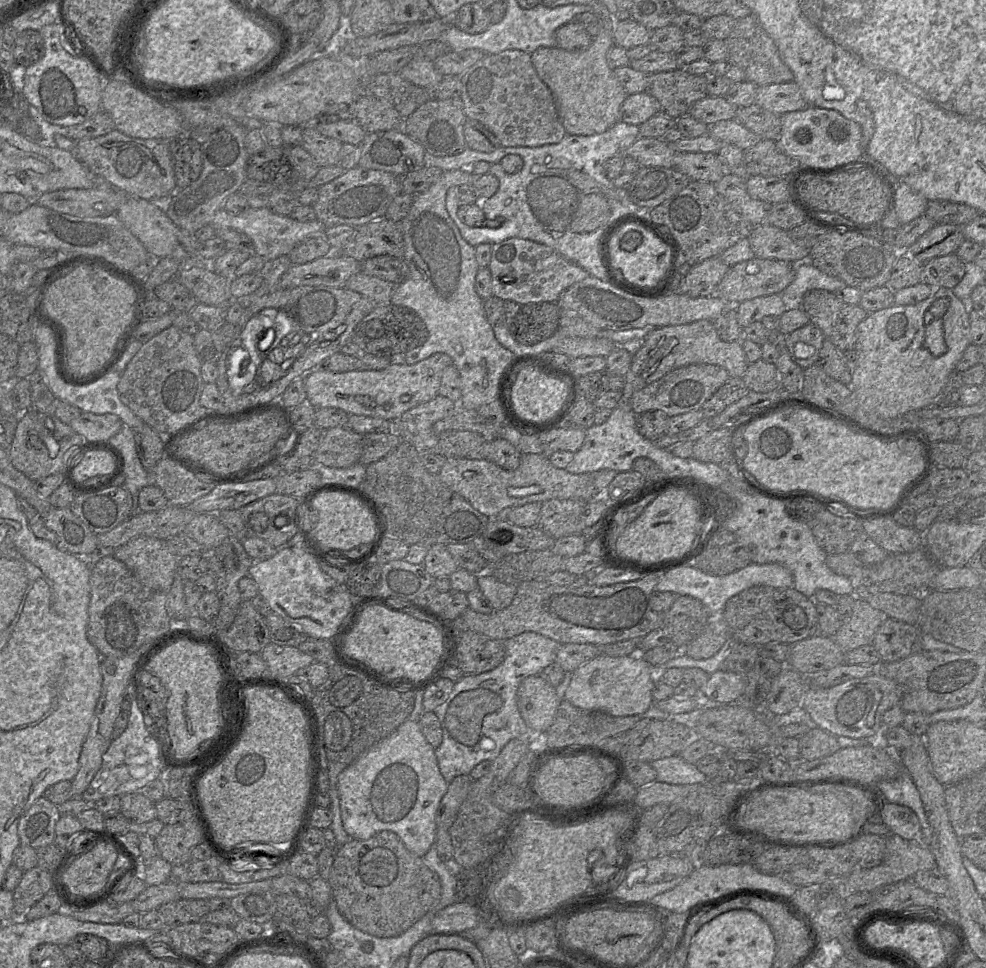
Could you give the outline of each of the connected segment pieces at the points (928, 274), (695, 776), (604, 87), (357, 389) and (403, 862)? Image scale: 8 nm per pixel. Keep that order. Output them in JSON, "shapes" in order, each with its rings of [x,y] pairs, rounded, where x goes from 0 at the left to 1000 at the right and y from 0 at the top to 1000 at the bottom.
{"shapes":[[[[970,261],[944,268],[935,274],[934,291],[946,298],[968,298],[978,286],[980,273]]],[[[690,780],[658,787],[665,796],[665,807],[678,810],[713,810],[718,805],[705,789],[695,786]]],[[[610,28],[593,53],[576,54],[567,49],[548,49],[539,56],[547,81],[561,98],[566,120],[575,138],[609,138],[630,125],[630,110],[637,97],[616,64],[616,56],[622,46],[620,32]]],[[[442,365],[419,377],[401,372],[386,382],[337,384],[318,381],[307,389],[310,416],[317,423],[340,421],[353,429],[373,430],[401,436],[412,425],[444,408],[449,383],[456,377],[458,377],[456,368]]],[[[386,858],[372,868],[356,867],[347,874],[343,874],[332,910],[337,921],[337,930],[339,931],[346,945],[357,957],[364,960],[365,962],[386,969],[400,968],[412,962],[416,957],[428,948],[435,940],[440,938],[447,927],[447,911],[443,902],[430,890],[429,885],[425,885],[415,879],[404,863],[398,858]]]]}

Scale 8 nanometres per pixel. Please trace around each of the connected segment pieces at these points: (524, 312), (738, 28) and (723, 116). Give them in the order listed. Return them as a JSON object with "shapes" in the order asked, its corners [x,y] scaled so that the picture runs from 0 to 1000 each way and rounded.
{"shapes":[[[[538,312],[510,334],[525,354],[540,357],[564,344],[569,336],[569,318],[565,312]]],[[[765,14],[747,20],[735,43],[738,50],[738,67],[753,71],[758,84],[770,89],[805,83],[805,76],[793,62],[785,41],[776,32]]],[[[715,99],[701,110],[697,119],[718,130],[731,124],[745,123],[747,112],[733,99]]]]}

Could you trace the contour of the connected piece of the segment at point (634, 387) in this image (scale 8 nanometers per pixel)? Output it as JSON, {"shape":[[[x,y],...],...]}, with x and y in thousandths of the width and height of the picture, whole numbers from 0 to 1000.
{"shape":[[[709,331],[698,335],[666,338],[651,351],[651,357],[642,366],[637,384],[633,388],[631,416],[639,416],[641,408],[676,385],[701,376],[721,376],[734,380],[740,389],[754,390],[759,373],[752,352],[733,352],[722,331]]]}

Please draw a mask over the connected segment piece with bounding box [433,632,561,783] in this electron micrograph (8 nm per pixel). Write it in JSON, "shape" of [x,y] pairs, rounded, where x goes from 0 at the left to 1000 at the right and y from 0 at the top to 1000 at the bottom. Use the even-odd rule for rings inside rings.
{"shape":[[[530,653],[512,661],[511,665],[513,675],[507,687],[488,696],[470,697],[460,706],[453,723],[439,735],[448,754],[448,767],[441,773],[441,781],[444,793],[453,809],[466,801],[476,801],[487,787],[499,787],[517,764],[522,762],[541,763],[541,759],[526,737],[524,713],[532,700],[547,697],[552,690],[563,684],[569,665],[544,653]]]}

